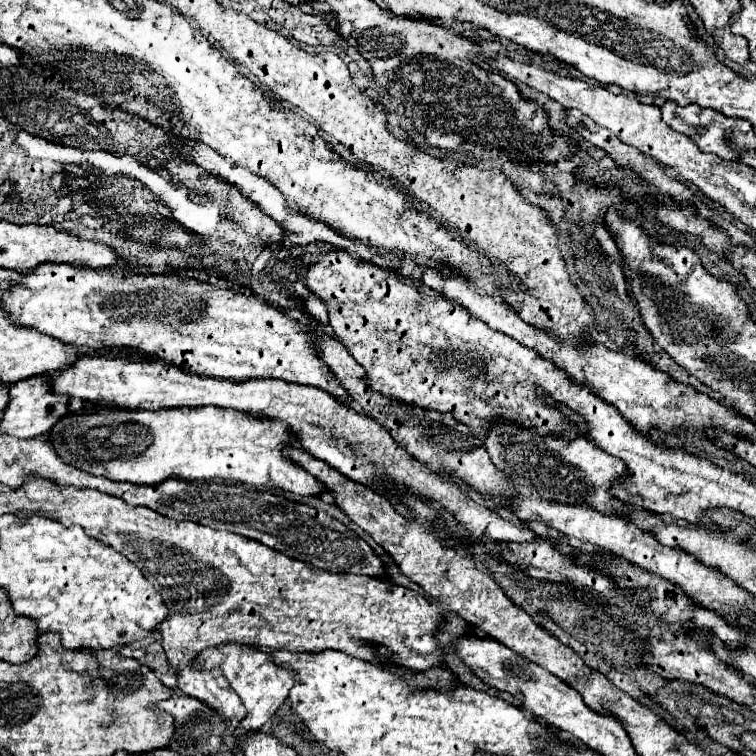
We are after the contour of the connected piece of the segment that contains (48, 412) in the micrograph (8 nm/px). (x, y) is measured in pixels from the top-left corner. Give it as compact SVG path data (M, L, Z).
M29 377L23 381L17 381L11 385L11 401L3 411L1 419L1 431L9 433L13 437L37 437L41 433L47 433L61 417L69 413L69 397L57 397L53 389L49 387L49 377Z

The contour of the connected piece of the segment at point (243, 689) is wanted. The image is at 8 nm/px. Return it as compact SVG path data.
M221 643L209 647L199 653L195 663L201 663L205 669L221 667L231 689L241 697L247 709L247 717L241 721L239 729L235 731L235 737L241 737L249 729L253 731L261 729L275 715L279 705L287 699L289 689L293 687L293 679L295 679L295 671L275 665L269 653L263 653L261 649L251 647L251 645L239 645L239 643Z

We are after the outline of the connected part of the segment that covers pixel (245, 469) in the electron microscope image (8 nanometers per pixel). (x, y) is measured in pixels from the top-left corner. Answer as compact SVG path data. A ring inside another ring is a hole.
M201 407L161 411L101 409L91 415L69 413L63 421L51 431L53 447L55 451L63 451L63 461L111 481L129 481L137 485L155 485L167 477L185 481L235 481L255 489L289 491L299 497L319 497L321 493L329 491L301 465L283 455L285 447L297 445L297 437L285 423L273 421L271 417L247 417L247 413L237 413L233 409Z

